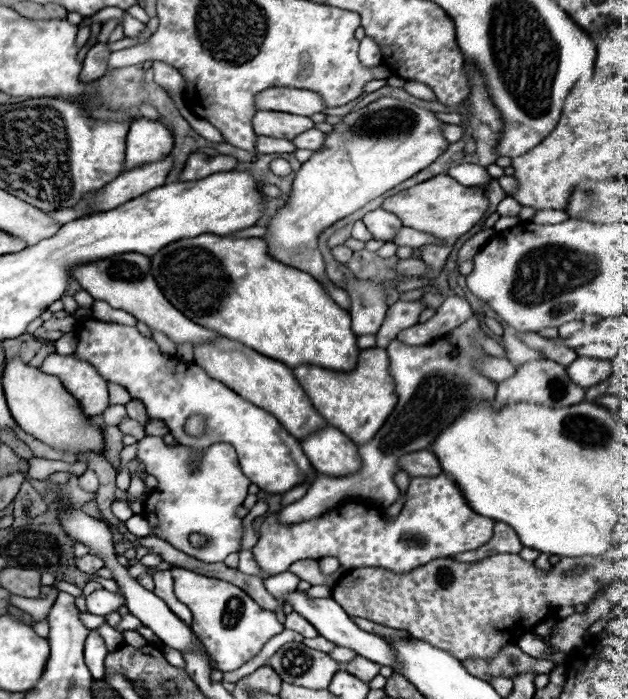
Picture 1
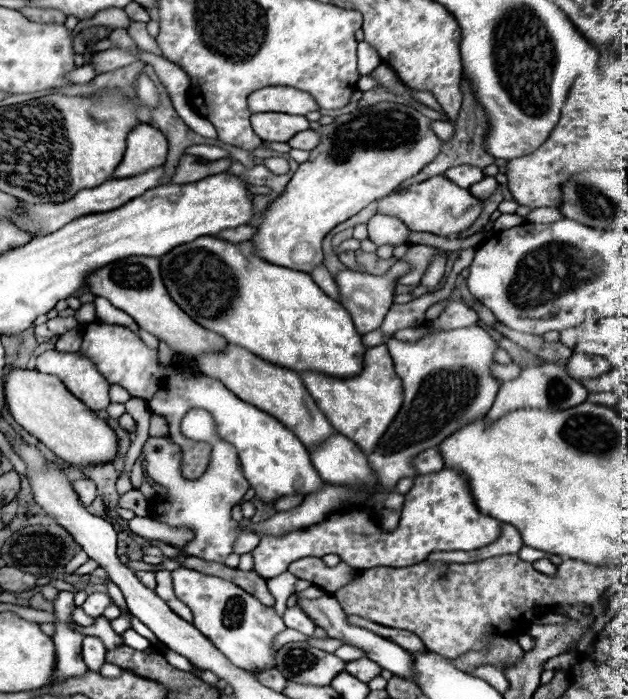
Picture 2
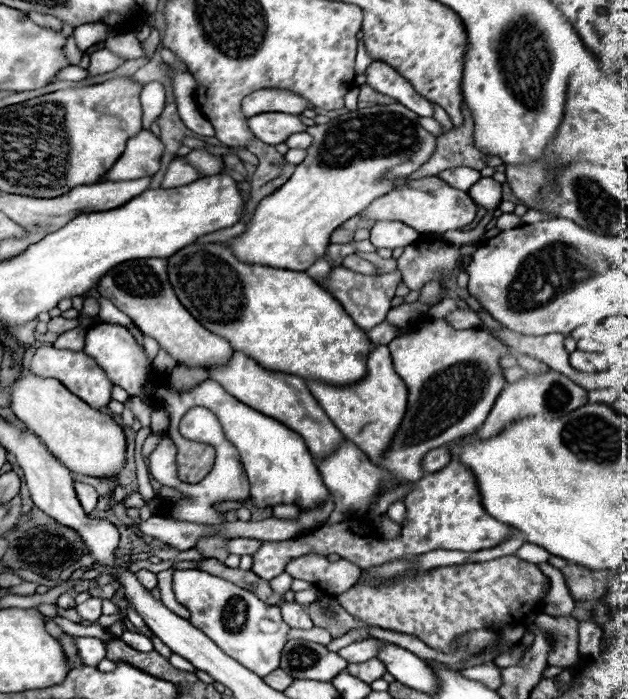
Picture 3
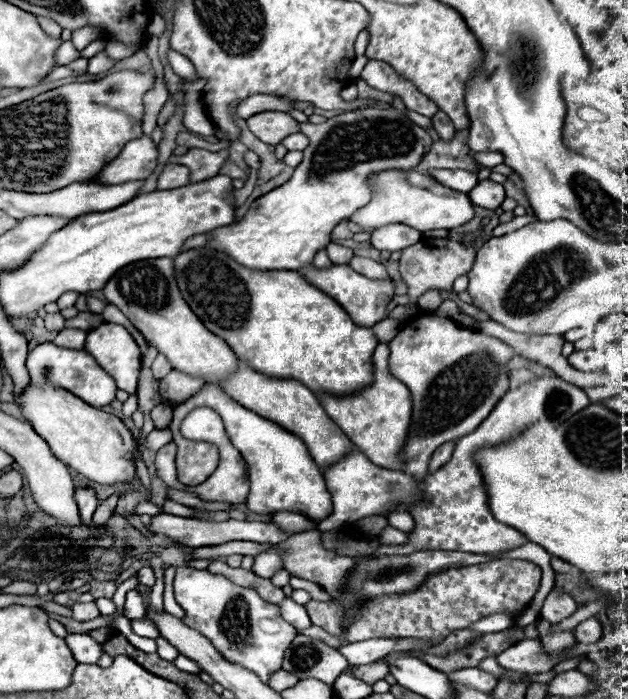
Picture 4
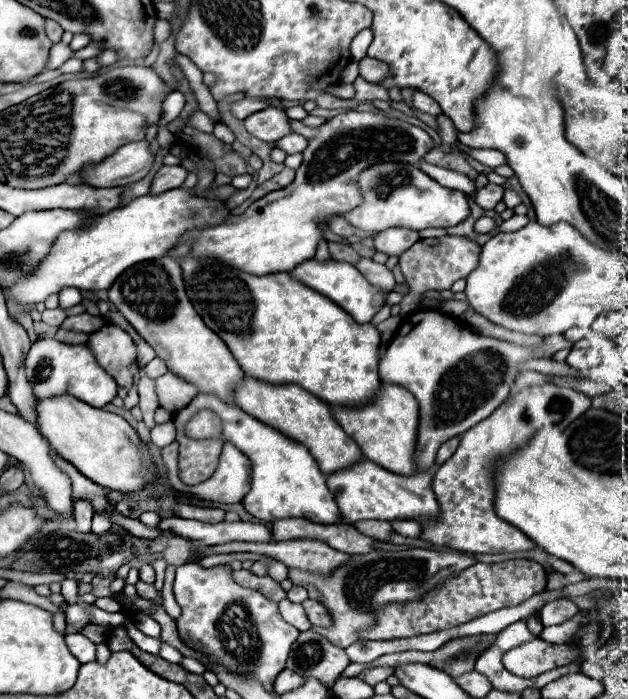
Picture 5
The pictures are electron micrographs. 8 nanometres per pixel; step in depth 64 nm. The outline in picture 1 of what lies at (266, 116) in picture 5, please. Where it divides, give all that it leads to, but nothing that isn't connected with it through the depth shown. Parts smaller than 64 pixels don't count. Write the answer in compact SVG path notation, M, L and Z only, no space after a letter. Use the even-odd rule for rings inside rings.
M260 110L254 116L254 130L260 136L292 140L310 128L314 128L314 122L308 116L296 116L274 110Z

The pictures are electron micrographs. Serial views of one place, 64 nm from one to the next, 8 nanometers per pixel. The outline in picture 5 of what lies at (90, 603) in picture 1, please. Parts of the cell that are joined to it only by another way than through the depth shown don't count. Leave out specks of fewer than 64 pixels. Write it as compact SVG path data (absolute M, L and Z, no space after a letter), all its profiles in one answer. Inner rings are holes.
M80 604L66 606L66 620L68 620L72 626L76 626L76 624L84 626L84 624L90 622L90 612L84 610Z

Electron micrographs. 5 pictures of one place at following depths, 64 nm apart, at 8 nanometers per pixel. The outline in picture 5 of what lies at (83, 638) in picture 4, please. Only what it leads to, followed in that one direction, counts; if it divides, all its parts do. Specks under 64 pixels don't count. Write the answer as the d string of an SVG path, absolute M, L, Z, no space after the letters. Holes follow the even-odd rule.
M66 634L64 638L66 638L70 652L78 658L80 664L96 660L96 644L88 640L84 634Z

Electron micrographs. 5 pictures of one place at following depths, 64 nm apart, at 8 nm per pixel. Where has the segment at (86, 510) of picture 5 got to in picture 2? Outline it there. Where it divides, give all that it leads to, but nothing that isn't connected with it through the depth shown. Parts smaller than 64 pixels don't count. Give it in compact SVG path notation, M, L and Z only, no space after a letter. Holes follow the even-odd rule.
M90 478L76 480L76 482L72 482L72 486L74 486L74 490L78 492L78 496L84 504L90 504L96 498L96 484Z

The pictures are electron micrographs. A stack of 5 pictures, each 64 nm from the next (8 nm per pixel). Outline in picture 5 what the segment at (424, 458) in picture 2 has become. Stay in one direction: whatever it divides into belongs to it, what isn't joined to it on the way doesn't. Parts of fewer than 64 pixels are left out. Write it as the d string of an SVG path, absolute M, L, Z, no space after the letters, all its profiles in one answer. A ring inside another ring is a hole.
M456 436L456 438L452 438L452 440L448 440L448 442L444 442L442 446L440 446L440 450L438 450L438 454L436 454L436 466L440 466L440 464L444 464L454 452L456 452L456 448L458 448L458 444L460 444L460 438L462 436Z

